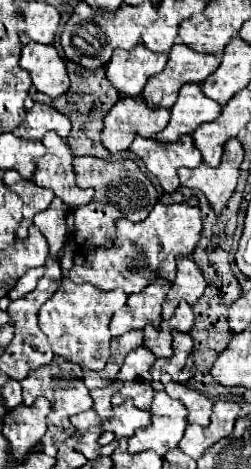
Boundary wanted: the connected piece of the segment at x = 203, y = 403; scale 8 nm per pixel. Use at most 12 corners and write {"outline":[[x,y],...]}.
{"outline":[[167,381],[169,397],[187,407],[187,421],[209,425],[213,401],[187,385]]}

